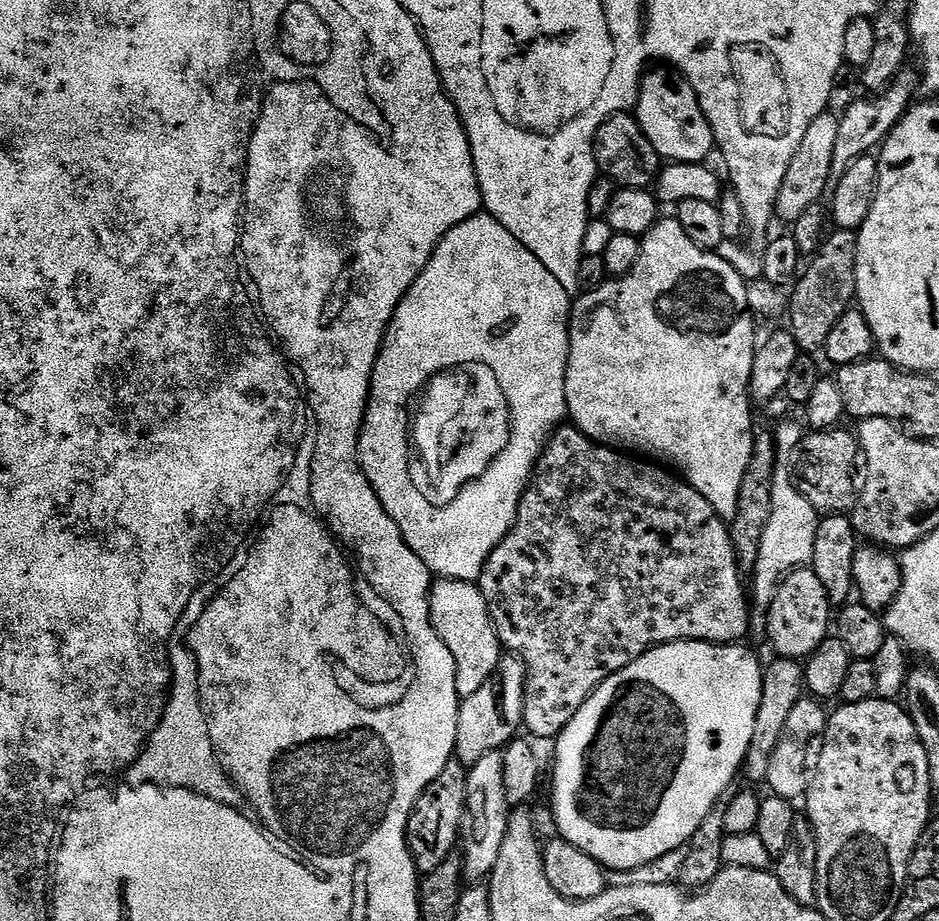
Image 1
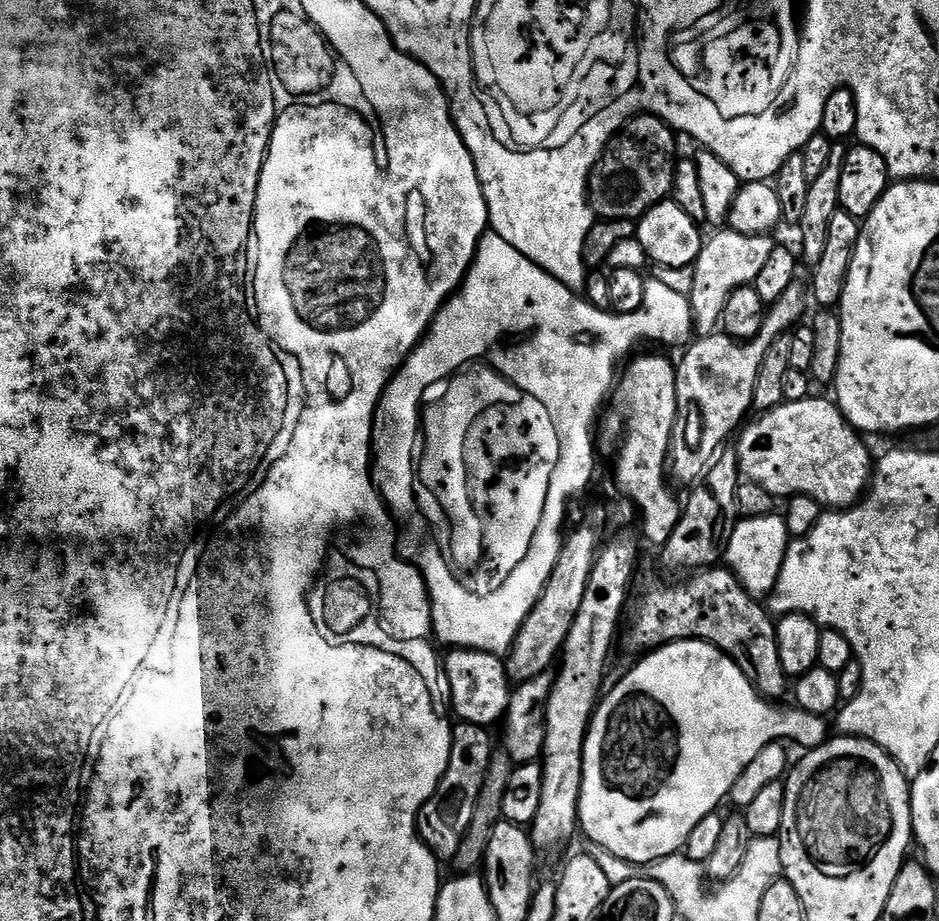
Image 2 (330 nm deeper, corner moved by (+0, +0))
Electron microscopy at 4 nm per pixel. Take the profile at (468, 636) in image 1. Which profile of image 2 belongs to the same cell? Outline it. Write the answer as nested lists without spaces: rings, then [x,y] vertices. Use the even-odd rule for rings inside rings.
[[[466,648],[447,654],[449,656],[443,657],[442,667],[448,679],[451,711],[457,717],[460,715],[459,719],[465,724],[499,725],[508,713],[508,703],[513,694],[505,661],[491,652],[474,652]]]

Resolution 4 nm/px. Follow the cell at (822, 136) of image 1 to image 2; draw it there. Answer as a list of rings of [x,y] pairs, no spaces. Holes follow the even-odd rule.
[[[731,230],[723,231],[716,232],[713,236],[709,235],[705,239],[704,249],[690,272],[692,313],[696,318],[696,332],[700,336],[713,335],[721,327],[731,295],[740,288],[755,285],[758,274],[762,274],[762,268],[769,261],[774,247],[771,235],[751,236]]]

